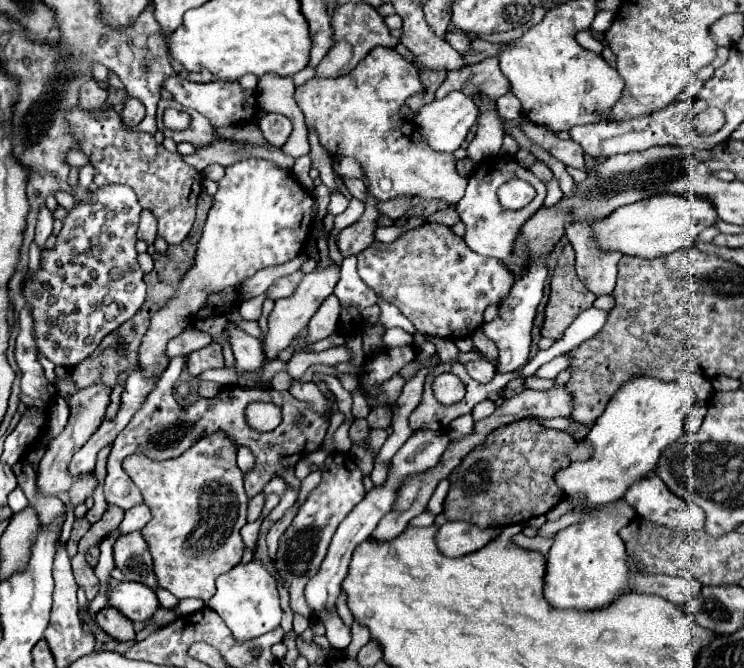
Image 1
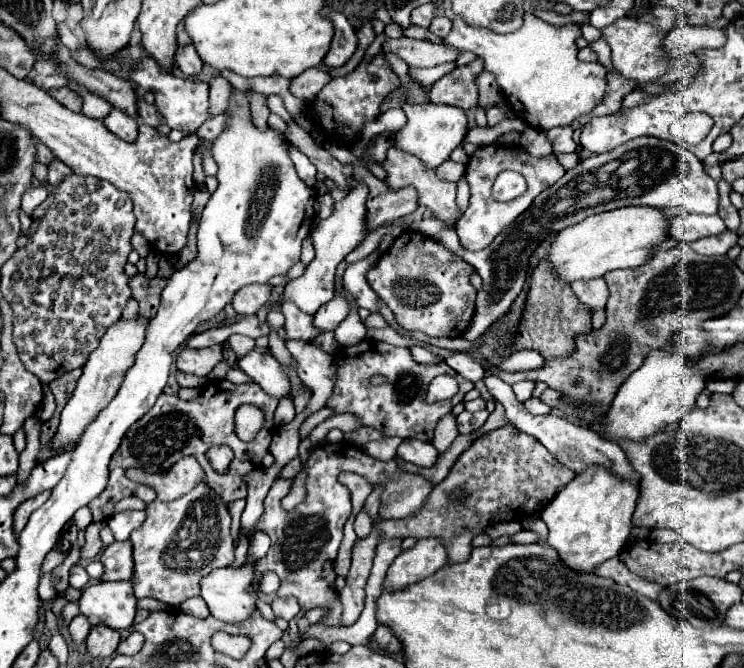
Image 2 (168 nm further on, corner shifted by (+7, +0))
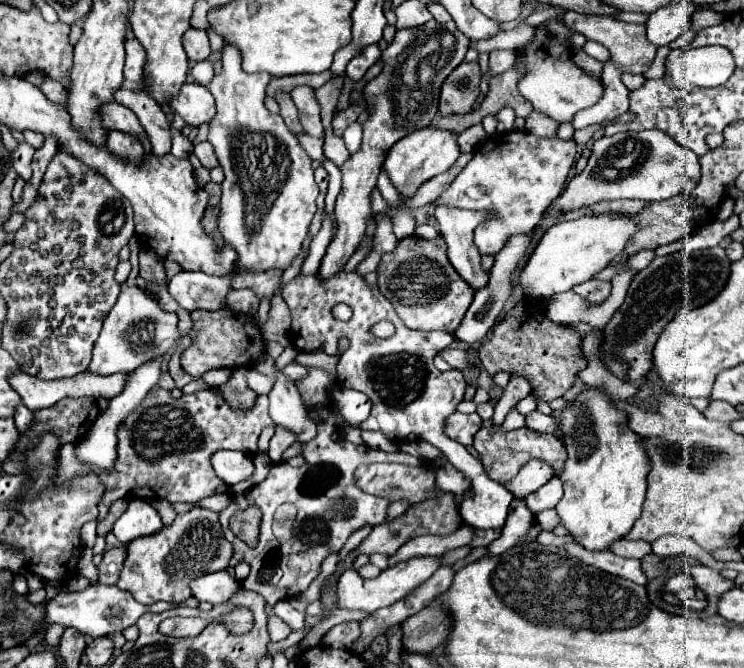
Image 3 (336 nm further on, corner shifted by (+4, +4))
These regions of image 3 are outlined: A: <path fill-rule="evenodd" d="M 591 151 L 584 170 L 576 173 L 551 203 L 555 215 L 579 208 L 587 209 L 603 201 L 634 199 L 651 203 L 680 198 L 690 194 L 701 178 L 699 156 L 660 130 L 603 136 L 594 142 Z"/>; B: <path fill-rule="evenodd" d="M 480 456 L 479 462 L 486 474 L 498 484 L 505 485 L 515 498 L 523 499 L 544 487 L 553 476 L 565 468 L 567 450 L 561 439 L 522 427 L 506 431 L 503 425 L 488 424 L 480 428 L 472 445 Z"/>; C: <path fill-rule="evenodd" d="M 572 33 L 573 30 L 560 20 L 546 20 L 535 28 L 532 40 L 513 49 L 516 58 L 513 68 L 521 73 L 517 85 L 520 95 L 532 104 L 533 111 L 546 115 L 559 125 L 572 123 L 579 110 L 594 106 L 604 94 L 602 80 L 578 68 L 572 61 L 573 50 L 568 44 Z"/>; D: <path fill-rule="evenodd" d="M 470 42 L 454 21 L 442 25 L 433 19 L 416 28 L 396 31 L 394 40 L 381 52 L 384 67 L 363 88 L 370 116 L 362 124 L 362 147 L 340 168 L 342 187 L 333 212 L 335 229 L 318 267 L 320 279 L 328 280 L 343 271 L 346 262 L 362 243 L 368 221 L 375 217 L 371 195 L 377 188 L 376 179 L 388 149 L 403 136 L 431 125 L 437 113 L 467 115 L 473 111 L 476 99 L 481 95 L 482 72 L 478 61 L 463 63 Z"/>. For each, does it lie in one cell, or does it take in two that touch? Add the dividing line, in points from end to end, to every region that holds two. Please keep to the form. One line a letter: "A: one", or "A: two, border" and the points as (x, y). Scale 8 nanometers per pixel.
A: one
B: two, border (554, 475), (551, 468), (542, 460), (531, 459), (505, 485)
C: one
D: two, border (462, 63), (441, 83), (438, 96), (439, 112)

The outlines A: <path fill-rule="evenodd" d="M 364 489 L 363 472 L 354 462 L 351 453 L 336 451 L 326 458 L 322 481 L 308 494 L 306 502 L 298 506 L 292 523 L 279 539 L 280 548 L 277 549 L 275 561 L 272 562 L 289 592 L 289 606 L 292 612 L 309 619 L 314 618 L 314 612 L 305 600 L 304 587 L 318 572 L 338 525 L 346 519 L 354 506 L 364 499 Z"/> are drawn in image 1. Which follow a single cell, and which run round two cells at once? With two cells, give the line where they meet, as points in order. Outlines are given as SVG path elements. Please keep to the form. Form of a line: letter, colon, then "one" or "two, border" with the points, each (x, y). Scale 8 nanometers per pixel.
A: one

